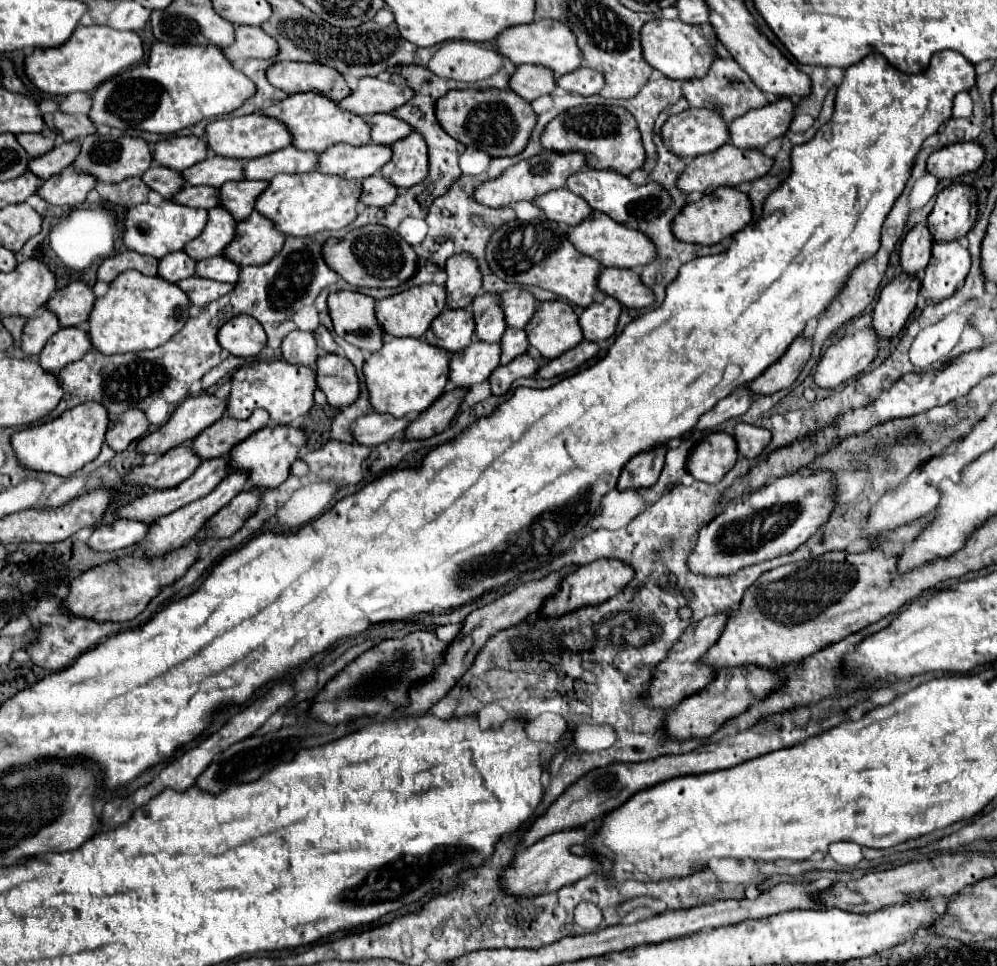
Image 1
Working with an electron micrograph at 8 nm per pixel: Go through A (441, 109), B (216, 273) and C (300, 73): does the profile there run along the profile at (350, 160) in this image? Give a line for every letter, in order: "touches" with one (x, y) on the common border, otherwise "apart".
A: apart
B: apart
C: apart

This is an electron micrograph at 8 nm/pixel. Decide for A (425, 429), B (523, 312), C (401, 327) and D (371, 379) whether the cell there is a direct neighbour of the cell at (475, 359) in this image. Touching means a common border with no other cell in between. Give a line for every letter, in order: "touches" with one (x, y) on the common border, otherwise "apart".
A: touches (459, 387)
B: apart
C: apart
D: touches (448, 370)

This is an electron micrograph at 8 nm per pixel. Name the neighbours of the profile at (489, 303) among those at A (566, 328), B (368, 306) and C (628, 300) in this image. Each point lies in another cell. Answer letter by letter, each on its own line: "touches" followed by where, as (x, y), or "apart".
A: apart
B: apart
C: apart

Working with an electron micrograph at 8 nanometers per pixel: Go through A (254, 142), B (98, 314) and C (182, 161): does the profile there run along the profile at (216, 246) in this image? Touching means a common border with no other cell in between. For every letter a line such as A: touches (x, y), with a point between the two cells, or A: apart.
A: apart
B: apart
C: apart

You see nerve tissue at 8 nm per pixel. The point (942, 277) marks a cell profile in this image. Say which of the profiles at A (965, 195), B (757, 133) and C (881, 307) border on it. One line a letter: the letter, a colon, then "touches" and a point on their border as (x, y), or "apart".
A: touches (948, 242)
B: apart
C: touches (919, 283)

